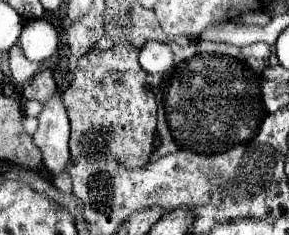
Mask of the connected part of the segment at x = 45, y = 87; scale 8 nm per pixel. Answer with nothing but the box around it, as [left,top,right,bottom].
[21,69,57,103]

